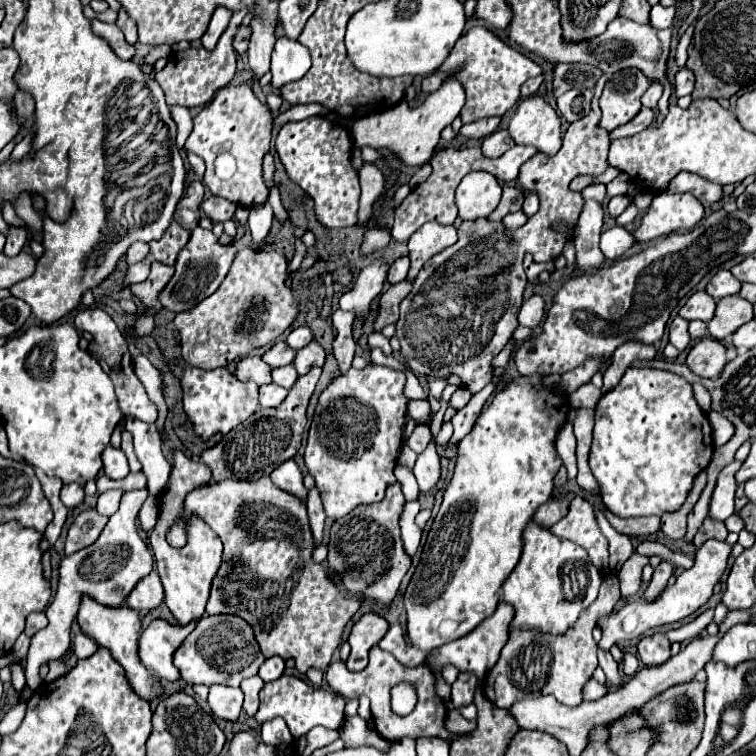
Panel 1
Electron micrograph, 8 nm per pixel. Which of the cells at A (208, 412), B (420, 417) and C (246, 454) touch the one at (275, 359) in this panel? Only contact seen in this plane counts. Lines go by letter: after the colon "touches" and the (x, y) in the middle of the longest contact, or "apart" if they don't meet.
A: apart
B: apart
C: apart

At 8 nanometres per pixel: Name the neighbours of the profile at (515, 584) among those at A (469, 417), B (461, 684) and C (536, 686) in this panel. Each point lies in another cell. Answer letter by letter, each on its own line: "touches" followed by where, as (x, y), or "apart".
A: apart
B: apart
C: touches (571, 626)

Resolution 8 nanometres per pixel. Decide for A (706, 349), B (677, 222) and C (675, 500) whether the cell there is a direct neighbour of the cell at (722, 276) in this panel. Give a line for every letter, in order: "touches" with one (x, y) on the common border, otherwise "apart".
A: apart
B: apart
C: apart

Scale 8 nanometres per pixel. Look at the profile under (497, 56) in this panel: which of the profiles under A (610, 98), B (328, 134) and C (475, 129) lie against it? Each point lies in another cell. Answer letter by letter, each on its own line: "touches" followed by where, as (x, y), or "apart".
A: apart
B: apart
C: touches (482, 117)

